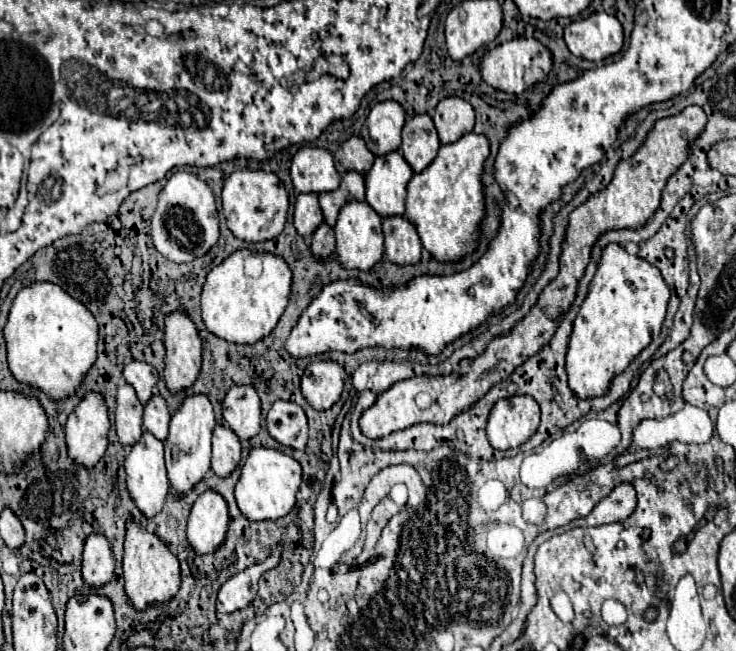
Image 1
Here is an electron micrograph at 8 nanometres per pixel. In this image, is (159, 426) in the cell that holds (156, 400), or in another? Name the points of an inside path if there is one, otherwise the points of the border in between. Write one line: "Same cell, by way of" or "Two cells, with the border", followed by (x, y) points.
Same cell, by way of (163, 415), (160, 426)

